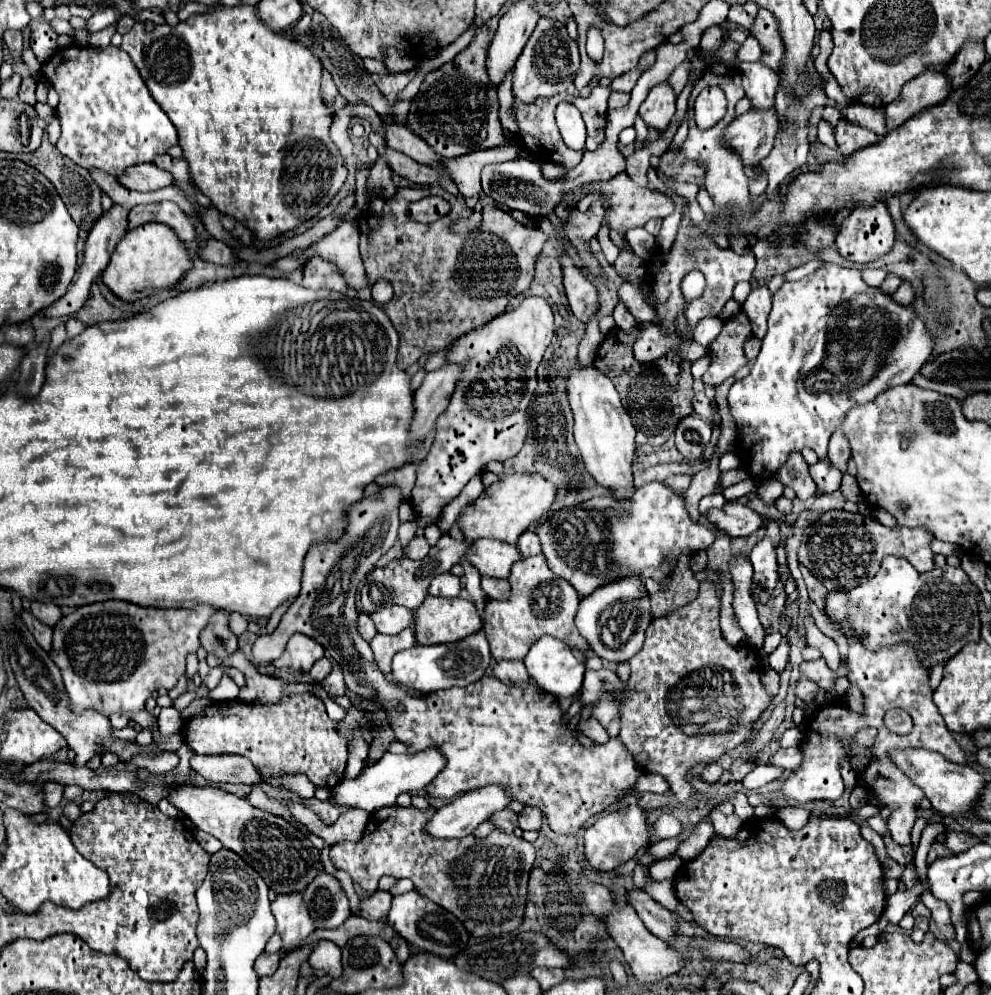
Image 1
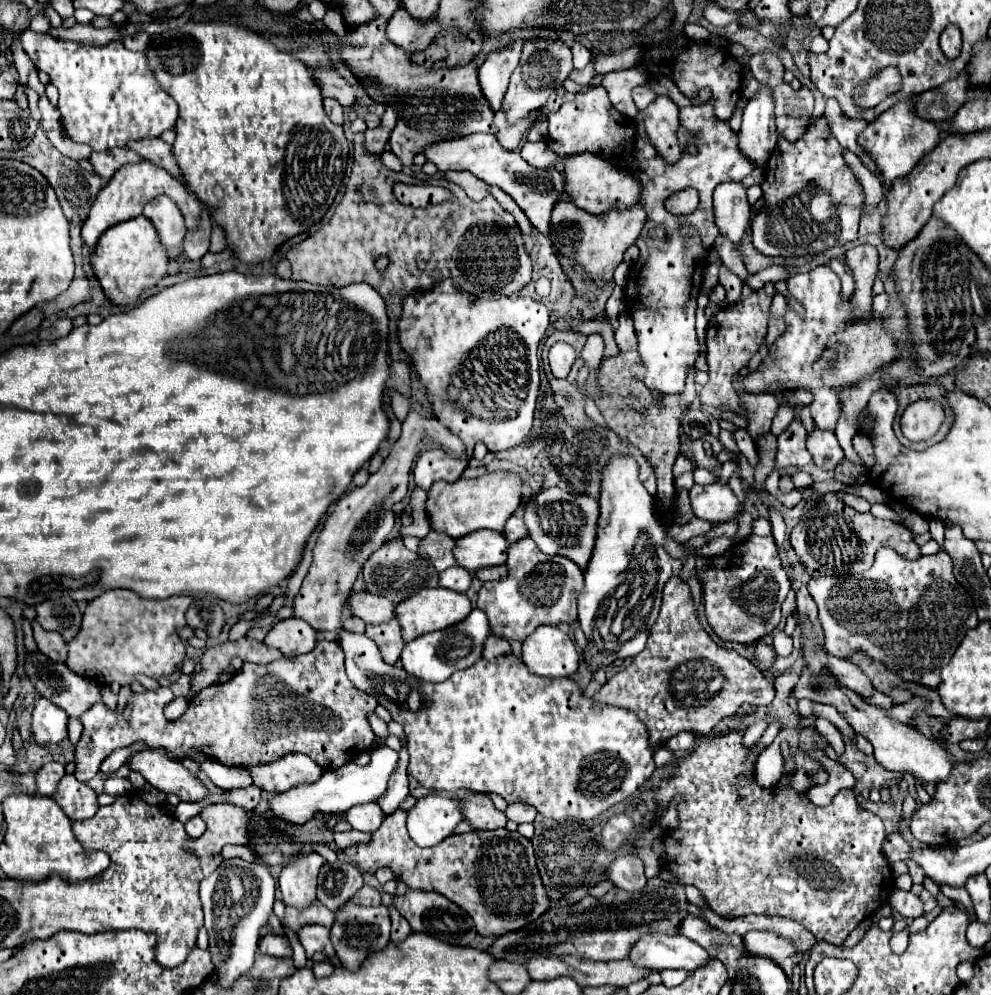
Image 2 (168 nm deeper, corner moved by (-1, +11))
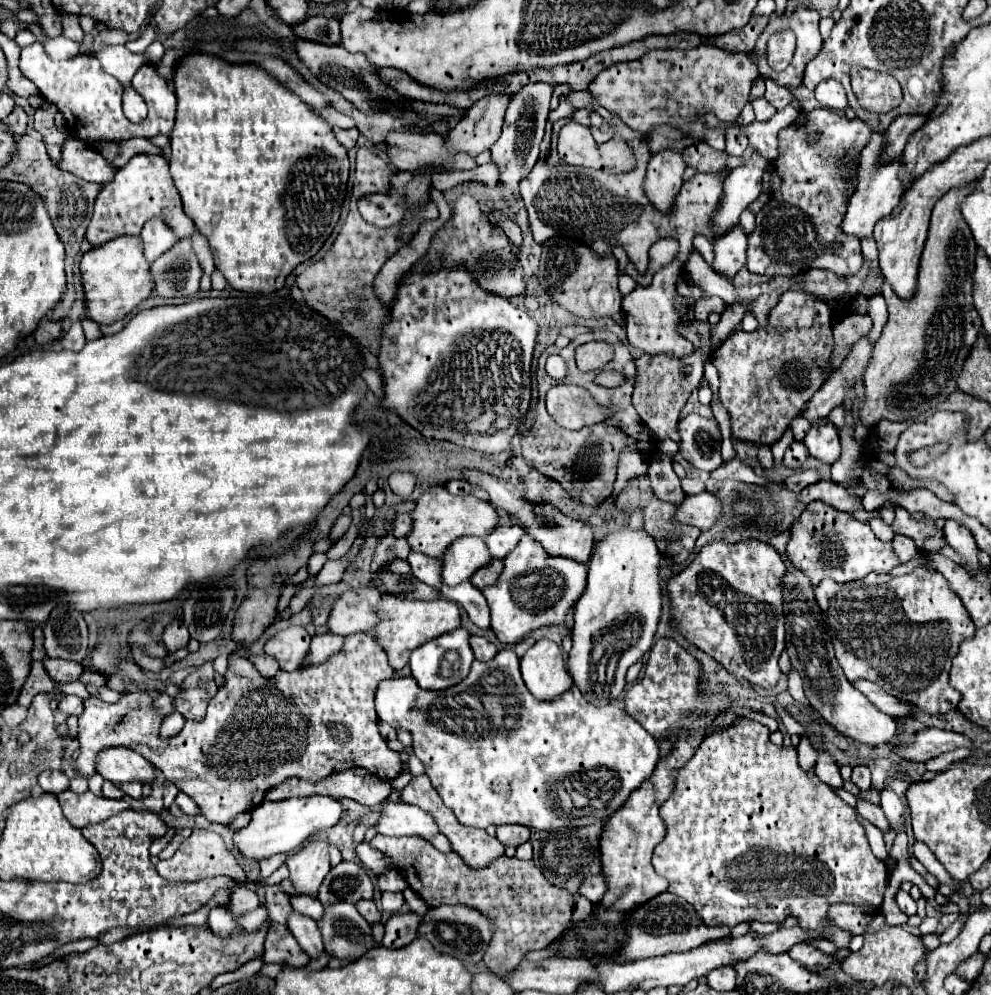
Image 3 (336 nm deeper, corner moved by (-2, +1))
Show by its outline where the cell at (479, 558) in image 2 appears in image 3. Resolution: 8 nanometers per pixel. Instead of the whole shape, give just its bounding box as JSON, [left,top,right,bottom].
[443,539,493,585]

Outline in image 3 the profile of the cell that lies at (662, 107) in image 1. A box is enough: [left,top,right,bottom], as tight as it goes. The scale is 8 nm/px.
[645,147,687,211]

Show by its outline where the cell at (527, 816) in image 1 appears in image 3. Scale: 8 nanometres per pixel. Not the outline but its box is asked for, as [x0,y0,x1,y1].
[497,825,529,845]

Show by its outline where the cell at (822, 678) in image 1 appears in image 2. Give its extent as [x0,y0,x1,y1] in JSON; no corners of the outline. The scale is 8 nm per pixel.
[828,655,874,697]

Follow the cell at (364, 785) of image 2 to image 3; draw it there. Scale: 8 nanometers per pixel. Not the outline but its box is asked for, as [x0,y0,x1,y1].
[235,795,343,861]

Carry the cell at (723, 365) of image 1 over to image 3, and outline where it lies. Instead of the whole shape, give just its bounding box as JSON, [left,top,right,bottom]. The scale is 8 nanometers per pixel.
[711,291,833,445]

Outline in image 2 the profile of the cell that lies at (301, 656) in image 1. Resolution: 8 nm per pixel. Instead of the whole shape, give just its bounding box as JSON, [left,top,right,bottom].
[264,617,316,657]

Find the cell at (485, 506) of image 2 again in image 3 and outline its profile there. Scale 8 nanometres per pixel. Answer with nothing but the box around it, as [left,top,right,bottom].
[407,487,499,557]

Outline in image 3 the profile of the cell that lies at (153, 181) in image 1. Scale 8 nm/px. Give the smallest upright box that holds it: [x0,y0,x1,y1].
[59,135,117,185]

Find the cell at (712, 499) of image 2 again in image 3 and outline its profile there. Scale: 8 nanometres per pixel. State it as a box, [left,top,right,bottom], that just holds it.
[675,491,723,531]

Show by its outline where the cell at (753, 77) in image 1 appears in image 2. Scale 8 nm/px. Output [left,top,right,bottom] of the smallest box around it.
[738,85,778,167]

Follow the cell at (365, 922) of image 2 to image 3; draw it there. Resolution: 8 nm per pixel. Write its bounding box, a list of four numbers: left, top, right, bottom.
[319,903,379,961]

